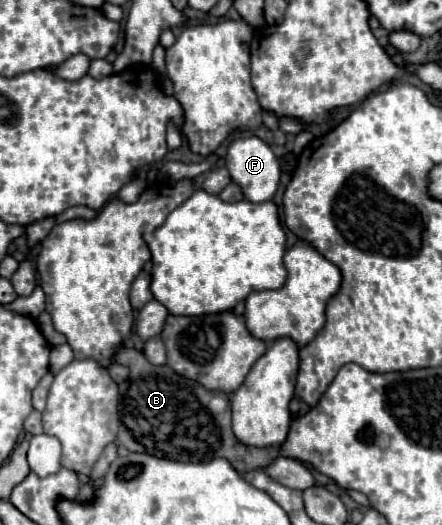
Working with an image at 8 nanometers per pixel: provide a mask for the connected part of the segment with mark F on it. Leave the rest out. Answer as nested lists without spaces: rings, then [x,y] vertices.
[[[257,136],[235,138],[227,146],[225,166],[227,166],[233,182],[237,182],[243,188],[243,194],[247,200],[265,202],[265,200],[273,198],[277,184],[279,184],[279,176],[281,176],[281,166],[279,166],[279,158],[271,152],[271,148],[261,138],[257,138]]]

